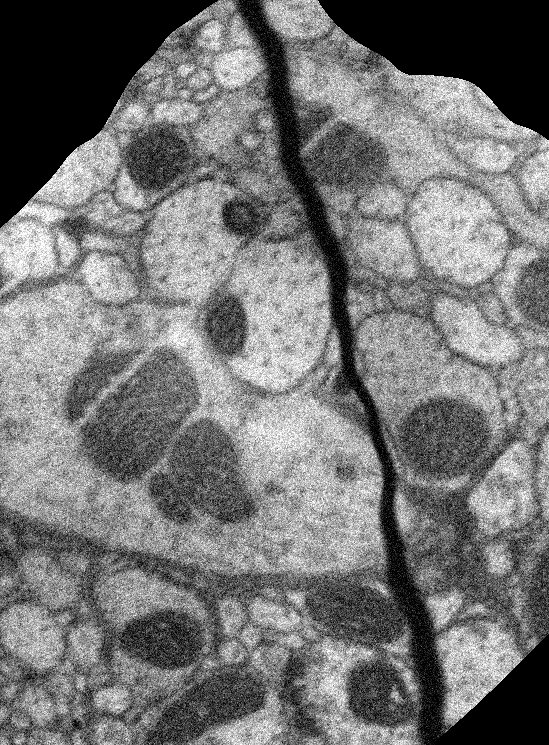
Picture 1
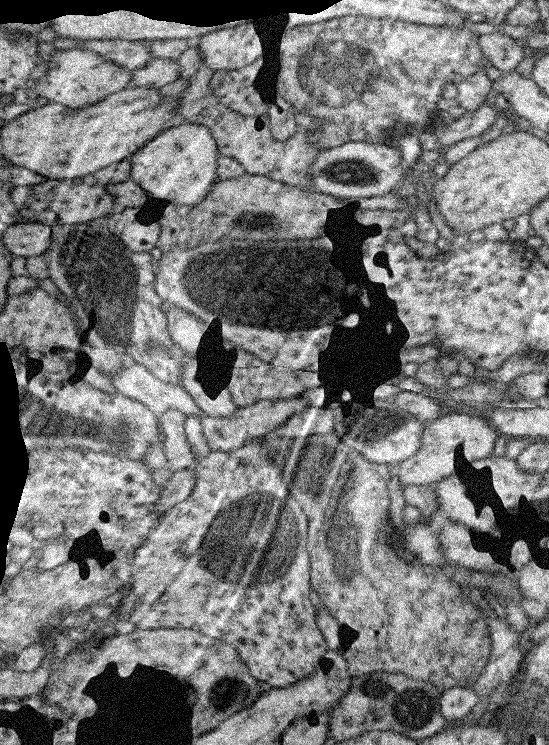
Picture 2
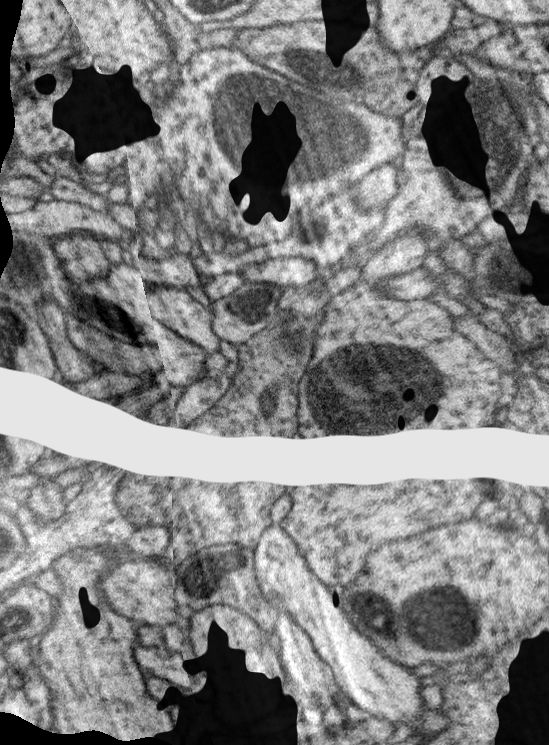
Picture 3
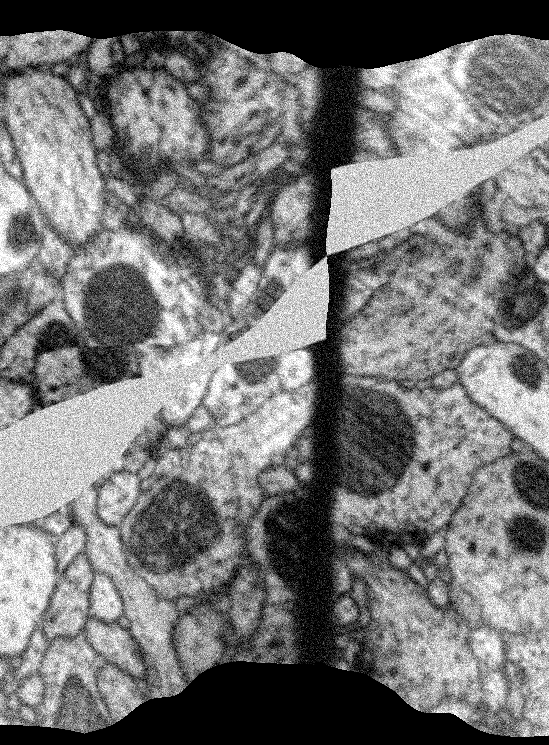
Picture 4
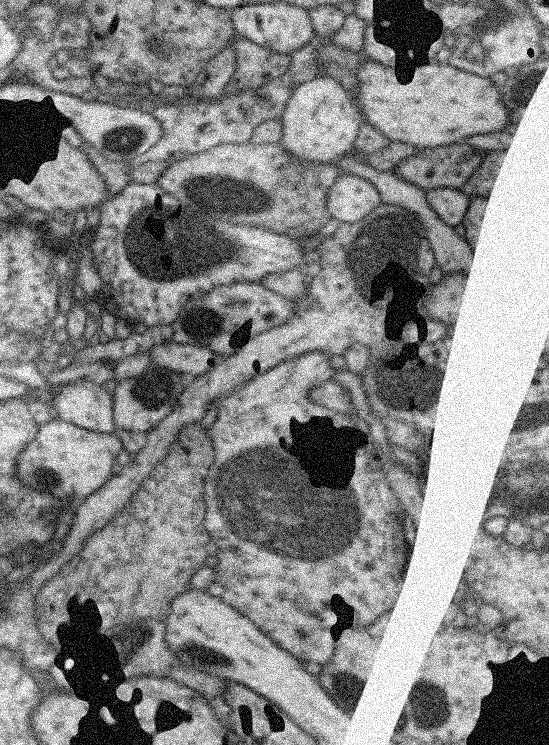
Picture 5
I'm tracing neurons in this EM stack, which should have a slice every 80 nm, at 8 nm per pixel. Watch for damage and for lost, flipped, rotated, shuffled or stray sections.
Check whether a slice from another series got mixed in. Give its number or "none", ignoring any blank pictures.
1

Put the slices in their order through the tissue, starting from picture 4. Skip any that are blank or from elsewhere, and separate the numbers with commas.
4, 5, 3, 2

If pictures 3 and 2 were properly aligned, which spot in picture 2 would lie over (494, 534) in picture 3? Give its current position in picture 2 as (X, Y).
(113, 644)

